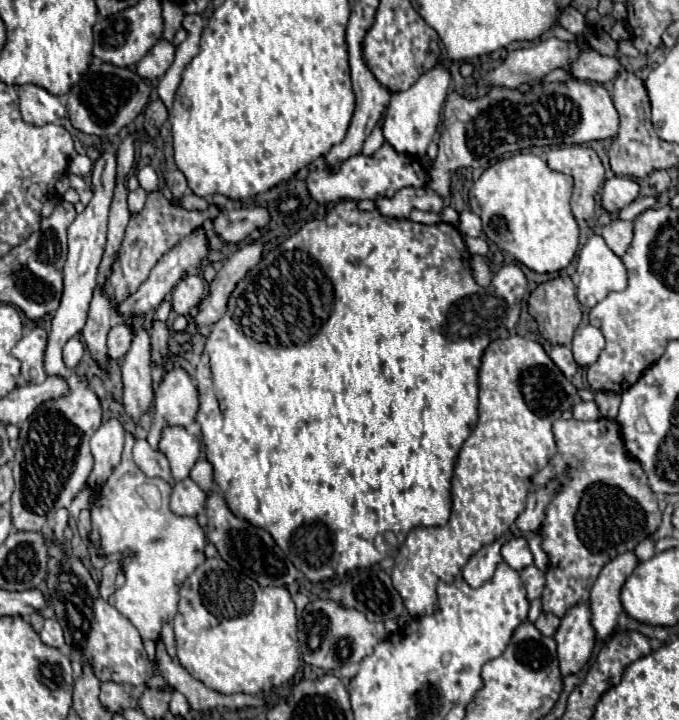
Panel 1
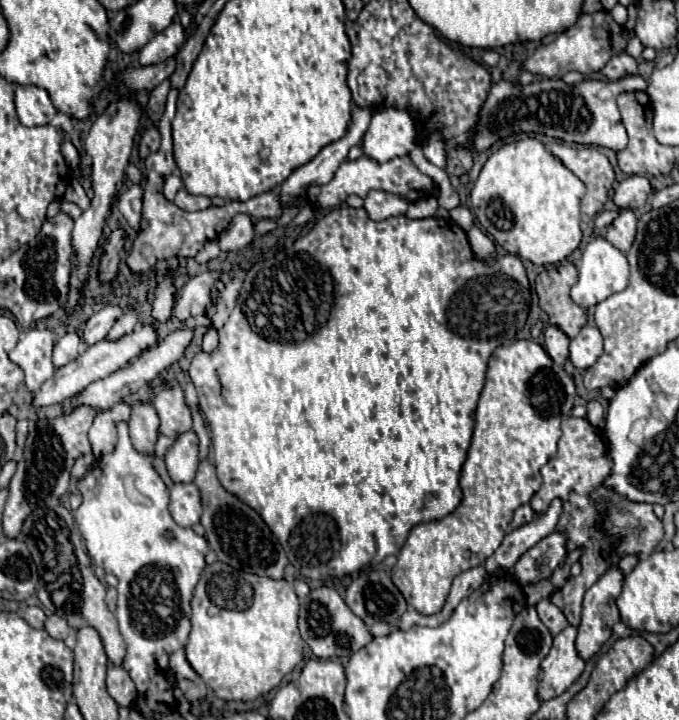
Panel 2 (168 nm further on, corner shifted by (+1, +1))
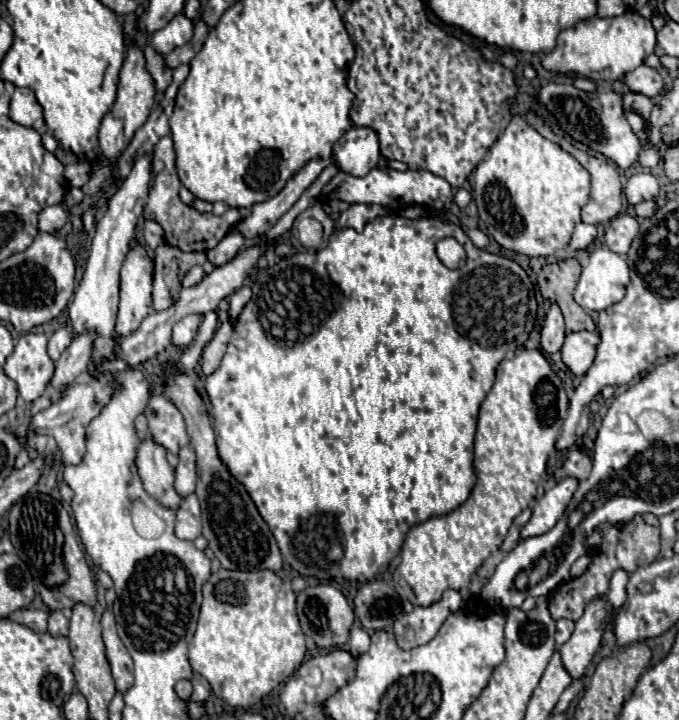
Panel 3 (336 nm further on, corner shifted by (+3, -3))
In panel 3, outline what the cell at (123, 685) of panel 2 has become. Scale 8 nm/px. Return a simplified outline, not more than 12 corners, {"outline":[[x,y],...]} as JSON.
{"outline":[[112,611],[102,613],[102,635],[116,689],[132,685],[132,657],[120,643]]}

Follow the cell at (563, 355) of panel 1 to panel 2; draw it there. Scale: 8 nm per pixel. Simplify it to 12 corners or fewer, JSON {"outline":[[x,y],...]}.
{"outline":[[558,327],[546,329],[548,353],[558,365],[570,357],[568,339]]}

